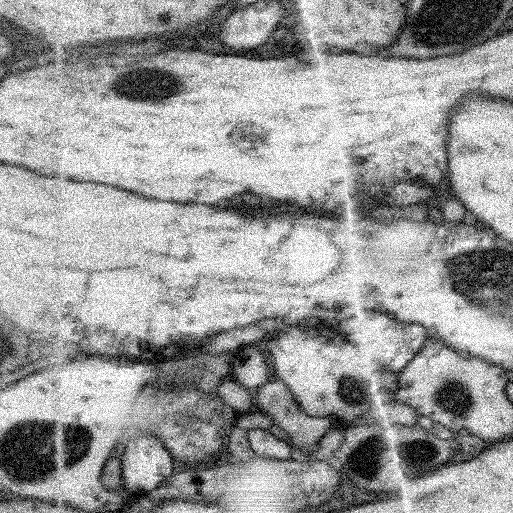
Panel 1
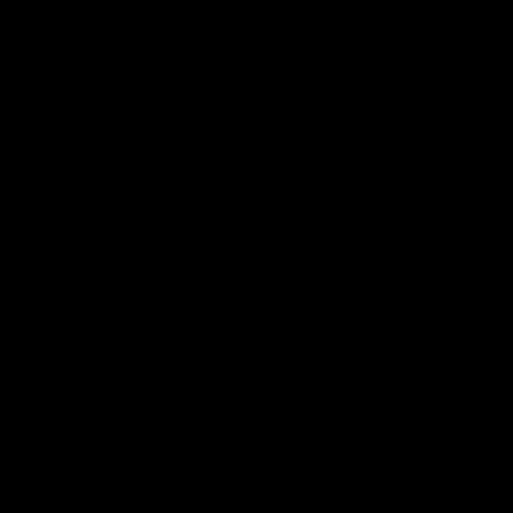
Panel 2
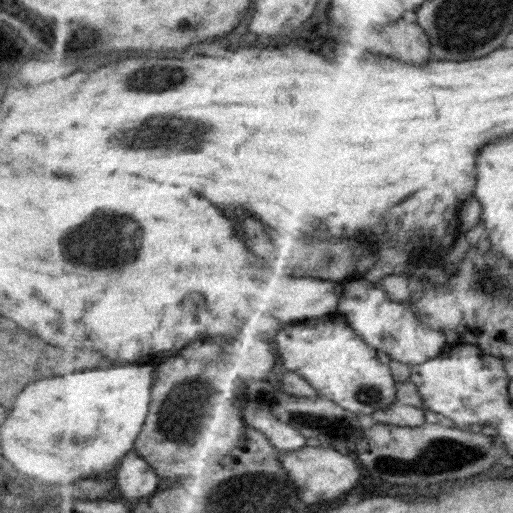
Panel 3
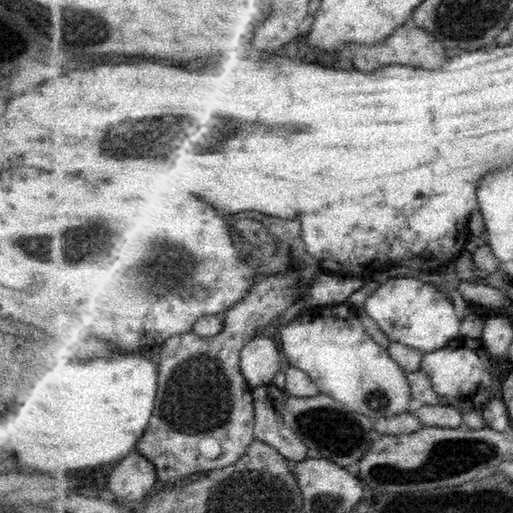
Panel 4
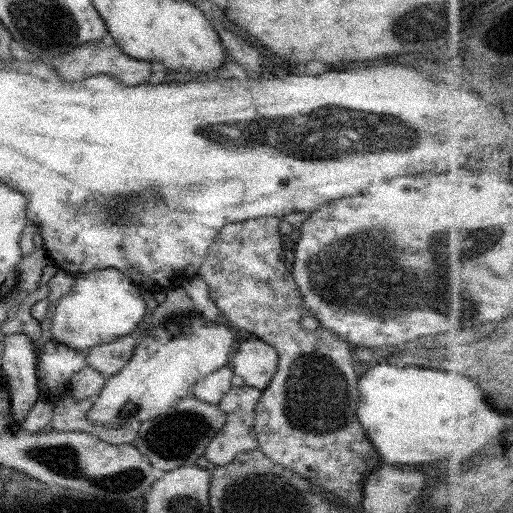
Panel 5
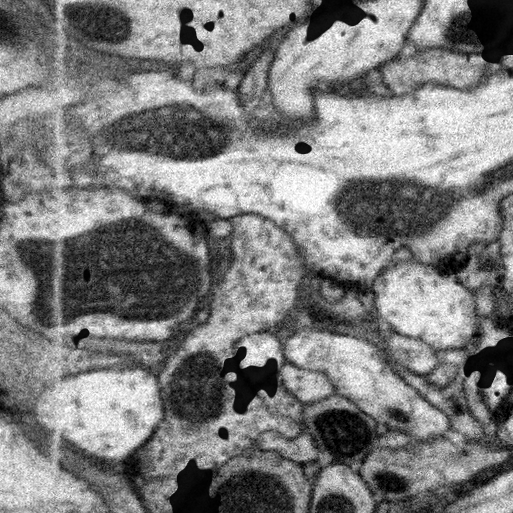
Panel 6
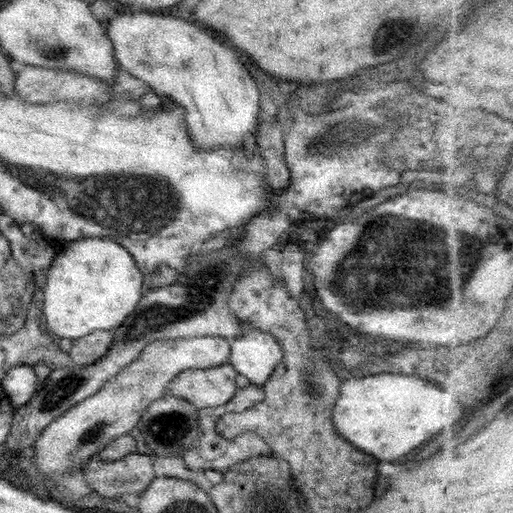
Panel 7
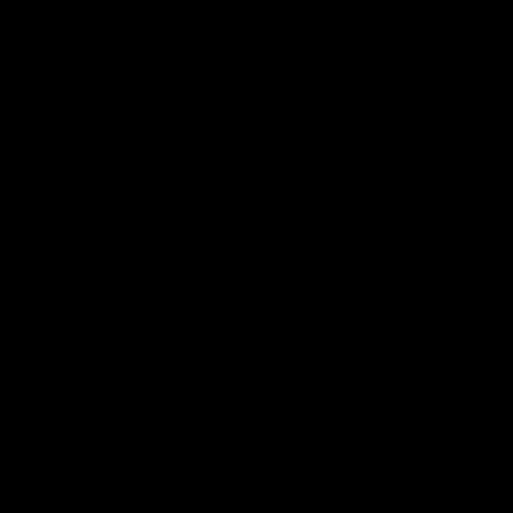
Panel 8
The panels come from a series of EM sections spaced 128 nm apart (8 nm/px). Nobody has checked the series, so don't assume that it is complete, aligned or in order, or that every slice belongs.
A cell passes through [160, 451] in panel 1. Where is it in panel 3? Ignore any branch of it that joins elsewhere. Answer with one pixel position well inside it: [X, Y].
[135, 478]

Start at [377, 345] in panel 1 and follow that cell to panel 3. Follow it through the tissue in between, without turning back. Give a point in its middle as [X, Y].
[393, 328]

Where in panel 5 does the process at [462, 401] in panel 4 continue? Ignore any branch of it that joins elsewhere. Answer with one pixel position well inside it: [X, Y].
[55, 364]

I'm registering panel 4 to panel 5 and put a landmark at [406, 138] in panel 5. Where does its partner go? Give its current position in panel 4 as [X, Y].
[103, 143]

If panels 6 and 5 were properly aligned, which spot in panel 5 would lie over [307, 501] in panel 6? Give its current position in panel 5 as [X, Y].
[209, 504]

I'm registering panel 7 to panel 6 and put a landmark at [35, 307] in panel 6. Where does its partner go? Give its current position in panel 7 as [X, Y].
[478, 307]

